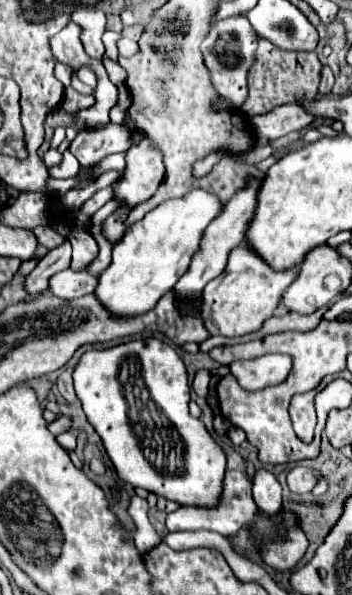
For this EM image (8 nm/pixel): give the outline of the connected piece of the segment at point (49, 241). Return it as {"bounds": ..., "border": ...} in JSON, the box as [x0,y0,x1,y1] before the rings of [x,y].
{"bounds":[33,227,67,249],"border":[[[35,227],[33,229],[33,233],[35,233],[35,237],[37,237],[37,241],[39,241],[39,245],[43,245],[43,247],[47,247],[47,249],[53,249],[53,247],[57,247],[57,245],[61,245],[67,237],[61,237],[61,235],[57,235],[51,227]]]}

